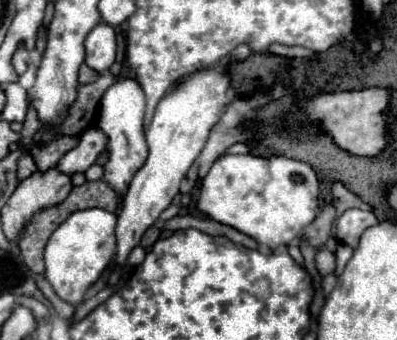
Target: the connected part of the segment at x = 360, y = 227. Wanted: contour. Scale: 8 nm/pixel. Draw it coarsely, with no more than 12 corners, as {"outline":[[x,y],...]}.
{"outline":[[359,208],[337,218],[335,238],[351,248],[377,224],[373,212]]}

